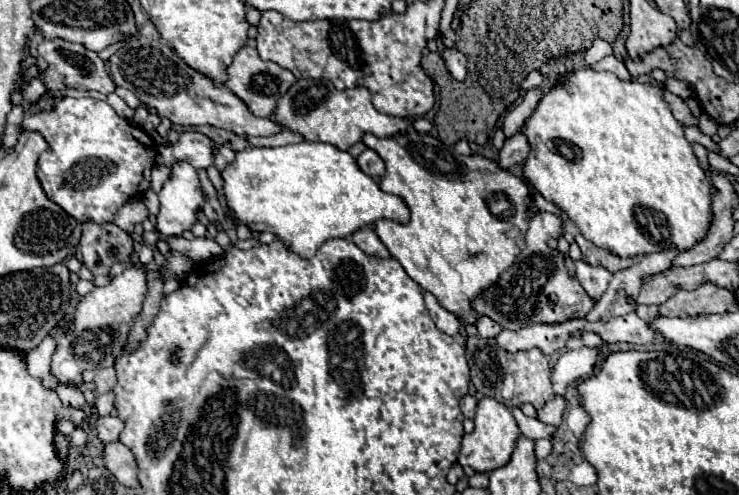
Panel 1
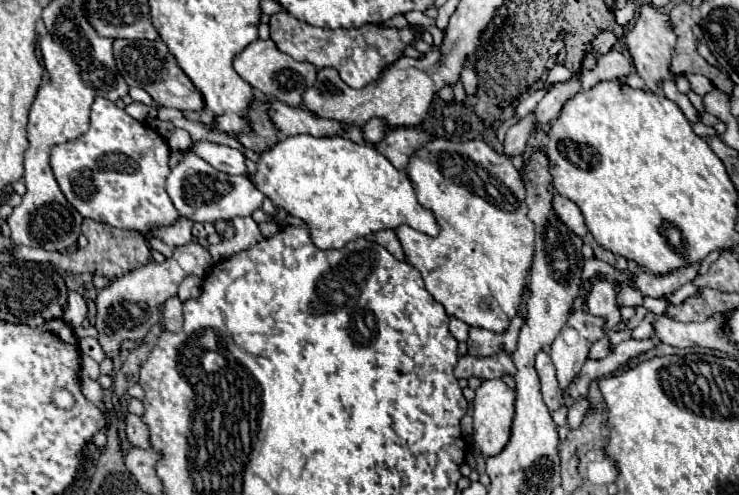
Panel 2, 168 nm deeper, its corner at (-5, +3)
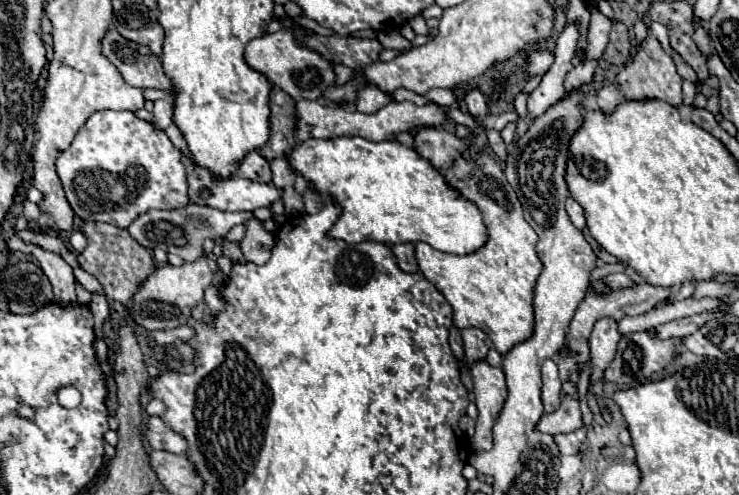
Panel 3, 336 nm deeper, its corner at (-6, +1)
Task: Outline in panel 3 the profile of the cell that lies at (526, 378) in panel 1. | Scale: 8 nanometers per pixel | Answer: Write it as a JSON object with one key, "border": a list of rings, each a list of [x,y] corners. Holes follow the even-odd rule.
{"border":[[[555,361],[543,363],[543,405],[545,413],[553,413],[561,403],[561,379]]]}

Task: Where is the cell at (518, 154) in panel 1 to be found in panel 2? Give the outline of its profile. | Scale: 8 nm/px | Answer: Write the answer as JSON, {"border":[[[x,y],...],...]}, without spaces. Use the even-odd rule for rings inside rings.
{"border":[[[572,77],[570,81],[564,81],[564,83],[558,83],[538,105],[532,113],[536,113],[536,125],[534,125],[534,131],[536,129],[542,129],[544,125],[548,125],[550,121],[554,121],[558,117],[558,111],[562,109],[562,105],[580,91],[580,83],[576,81],[576,77]]]}

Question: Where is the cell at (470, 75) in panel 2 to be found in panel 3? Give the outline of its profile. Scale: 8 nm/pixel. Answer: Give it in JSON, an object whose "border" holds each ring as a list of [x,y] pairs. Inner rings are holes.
{"border":[[[469,89],[467,95],[465,95],[465,103],[467,103],[469,113],[471,113],[473,117],[477,117],[477,119],[483,119],[483,117],[489,113],[489,109],[487,109],[487,99],[485,99],[485,95],[483,95],[479,89]]]}

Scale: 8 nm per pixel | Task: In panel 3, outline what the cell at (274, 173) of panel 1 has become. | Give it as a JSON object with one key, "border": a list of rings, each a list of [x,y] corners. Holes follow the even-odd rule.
{"border":[[[361,137],[341,139],[309,139],[299,143],[291,153],[291,167],[299,171],[311,187],[319,193],[329,195],[343,207],[339,221],[329,229],[329,237],[343,239],[347,243],[381,241],[387,245],[395,243],[429,243],[433,249],[455,255],[469,255],[487,243],[487,229],[479,207],[465,199],[455,187],[451,187],[443,173],[435,169],[429,159],[421,157],[415,149],[405,147],[399,141],[371,143]]]}

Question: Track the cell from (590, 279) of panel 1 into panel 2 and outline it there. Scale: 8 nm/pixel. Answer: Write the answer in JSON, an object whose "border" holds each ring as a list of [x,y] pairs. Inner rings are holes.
{"border":[[[606,277],[596,279],[586,295],[586,305],[590,307],[592,315],[600,315],[606,319],[606,329],[618,331],[624,327],[620,321],[620,309],[616,309],[616,291],[614,283]]]}

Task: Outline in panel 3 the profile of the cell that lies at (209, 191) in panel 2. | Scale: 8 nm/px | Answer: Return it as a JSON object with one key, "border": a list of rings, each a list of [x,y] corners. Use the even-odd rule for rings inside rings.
{"border":[[[189,165],[187,169],[187,183],[189,183],[189,199],[193,203],[203,203],[217,207],[221,211],[255,211],[259,207],[269,207],[273,201],[281,199],[283,191],[275,187],[273,183],[261,185],[251,179],[241,179],[241,177],[231,177],[231,179],[213,179],[213,175],[197,165]]]}

